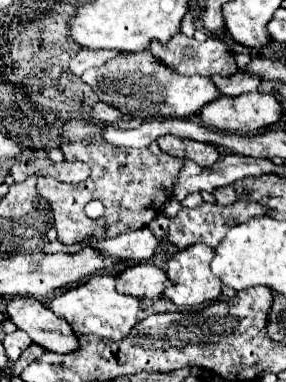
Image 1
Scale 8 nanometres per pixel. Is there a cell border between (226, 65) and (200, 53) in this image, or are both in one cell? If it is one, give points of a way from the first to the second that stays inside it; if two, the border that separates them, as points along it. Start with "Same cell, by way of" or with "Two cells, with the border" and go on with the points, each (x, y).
Same cell, by way of (223, 57)

